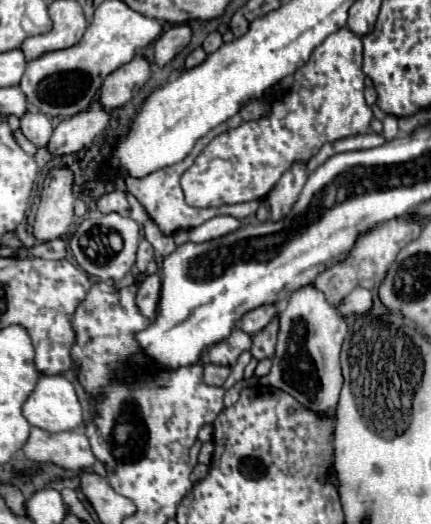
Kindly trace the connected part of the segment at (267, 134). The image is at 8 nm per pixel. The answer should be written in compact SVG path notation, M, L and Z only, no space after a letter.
M342 28L342 30L334 32L334 34L330 34L330 36L312 52L310 60L308 60L300 70L296 70L292 86L290 86L276 102L272 102L270 112L268 112L266 116L262 116L262 118L258 118L258 120L252 120L252 122L246 122L246 124L242 124L242 126L238 126L238 128L234 128L234 130L228 130L228 132L216 136L216 138L202 150L202 154L196 158L194 166L190 166L190 168L182 174L182 190L184 190L184 196L186 196L186 204L188 204L188 206L196 206L196 208L218 208L218 206L224 206L224 204L240 204L240 202L264 200L264 198L268 196L268 192L276 186L276 182L280 180L280 176L282 176L284 172L288 172L288 170L292 168L294 162L302 162L302 164L308 162L308 158L314 156L326 142L336 142L336 140L342 140L342 138L348 138L348 136L356 136L356 134L366 134L366 132L370 132L370 120L372 120L374 114L372 114L370 106L368 106L366 100L364 100L364 78L366 78L366 76L364 76L364 72L362 72L362 40L360 40L360 36L352 34L348 28Z

